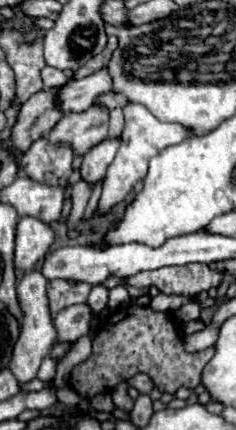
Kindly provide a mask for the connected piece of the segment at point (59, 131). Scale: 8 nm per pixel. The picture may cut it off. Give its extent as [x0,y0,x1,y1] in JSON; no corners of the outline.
[49,106,109,156]

